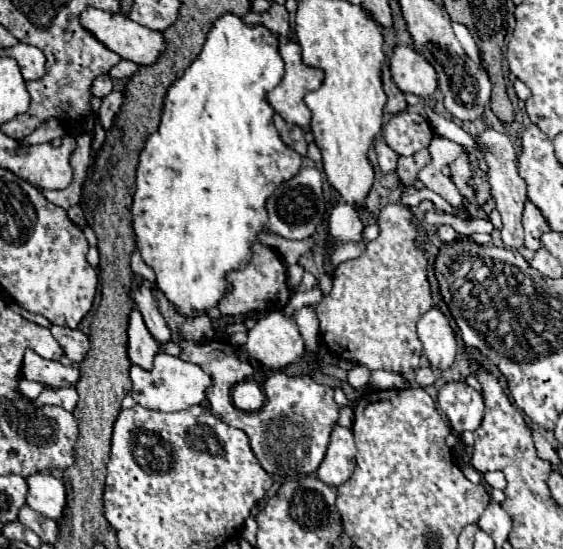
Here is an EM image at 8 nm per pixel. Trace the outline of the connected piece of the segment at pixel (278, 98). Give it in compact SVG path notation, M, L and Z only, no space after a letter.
M281 41L279 53L285 61L285 75L283 81L267 93L267 101L289 125L305 129L311 121L311 111L303 103L303 95L307 91L319 89L323 71L303 65L301 49L295 41Z

